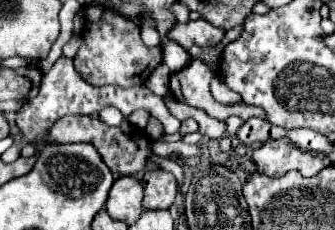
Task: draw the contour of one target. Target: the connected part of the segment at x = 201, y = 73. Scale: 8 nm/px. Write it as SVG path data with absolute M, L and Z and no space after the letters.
M191 61L185 69L173 73L175 81L179 81L181 85L181 99L187 105L193 107L201 107L207 115L225 121L231 115L237 115L241 119L249 119L249 117L261 117L265 119L265 113L261 113L261 109L253 107L253 105L245 105L245 103L237 103L237 105L221 105L213 99L209 83L211 83L211 69L201 63L201 61Z

